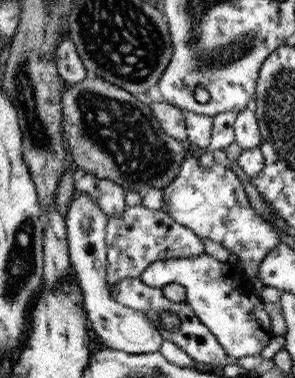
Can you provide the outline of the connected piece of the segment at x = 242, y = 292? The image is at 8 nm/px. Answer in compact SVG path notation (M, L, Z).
M207 253L192 259L174 258L151 263L141 274L140 279L149 287L162 288L173 283L186 288L186 303L194 310L197 318L215 335L228 356L236 359L259 355L269 346L273 337L271 317L265 310L262 298L256 294L253 280L245 277L244 270L234 261L221 262Z

